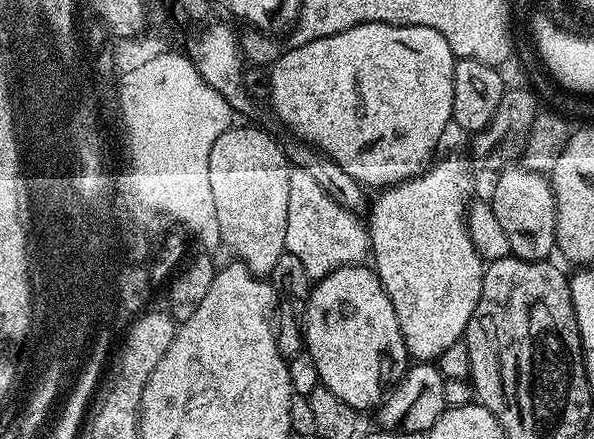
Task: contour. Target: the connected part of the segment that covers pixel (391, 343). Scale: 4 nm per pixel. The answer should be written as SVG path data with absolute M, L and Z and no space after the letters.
M368 265L343 267L334 273L330 273L324 279L315 280L314 286L308 293L308 311L304 315L304 341L307 355L314 357L314 365L318 365L321 384L328 387L330 393L334 393L334 397L342 397L342 401L346 401L346 405L353 407L357 413L364 413L364 411L368 410L371 412L373 409L379 408L386 392L395 387L403 379L404 374L406 374L410 366L410 356L402 337L398 313L394 313L394 305L386 293L382 281L377 277L375 270Z

